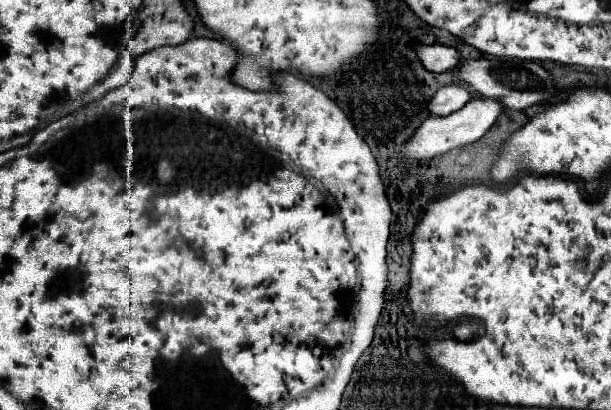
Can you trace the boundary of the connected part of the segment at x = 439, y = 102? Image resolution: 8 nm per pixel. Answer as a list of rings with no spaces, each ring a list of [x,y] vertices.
[[[445,86],[441,88],[429,104],[429,114],[433,116],[447,116],[469,102],[469,92],[463,86]]]

